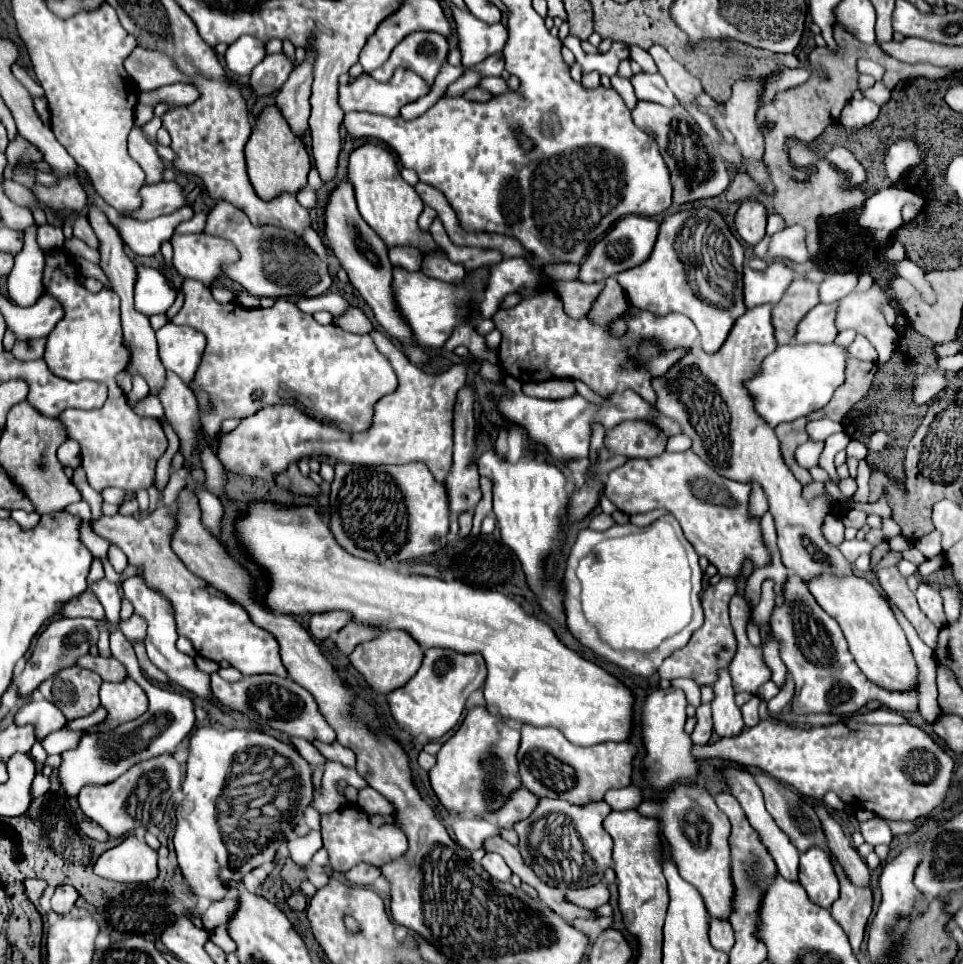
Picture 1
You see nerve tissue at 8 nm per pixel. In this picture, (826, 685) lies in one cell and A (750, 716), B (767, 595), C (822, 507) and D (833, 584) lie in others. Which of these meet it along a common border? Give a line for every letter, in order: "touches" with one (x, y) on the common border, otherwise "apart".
A: apart
B: touches (770, 615)
C: touches (799, 577)
D: touches (849, 650)

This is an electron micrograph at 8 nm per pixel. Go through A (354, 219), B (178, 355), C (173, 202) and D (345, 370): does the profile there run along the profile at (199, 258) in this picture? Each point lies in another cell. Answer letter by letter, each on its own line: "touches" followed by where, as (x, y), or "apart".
A: apart
B: apart
C: apart
D: touches (197, 280)

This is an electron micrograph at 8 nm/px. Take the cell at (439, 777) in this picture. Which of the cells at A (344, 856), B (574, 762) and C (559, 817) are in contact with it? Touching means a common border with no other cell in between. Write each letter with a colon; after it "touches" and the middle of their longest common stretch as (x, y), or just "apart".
A: apart
B: touches (517, 758)
C: apart

